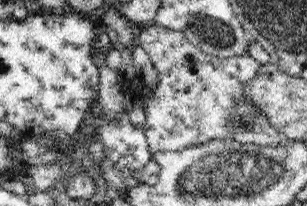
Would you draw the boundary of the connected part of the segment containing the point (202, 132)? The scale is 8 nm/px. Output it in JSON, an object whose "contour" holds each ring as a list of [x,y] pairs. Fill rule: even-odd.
{"contour":[[[155,24],[141,26],[137,42],[158,72],[157,86],[137,83],[136,79],[125,84],[140,98],[146,110],[143,131],[147,134],[152,156],[144,167],[145,185],[152,186],[159,181],[159,167],[153,153],[185,149],[212,138],[232,139],[243,145],[276,145],[287,141],[284,135],[267,123],[263,112],[256,111],[248,99],[242,99],[245,83],[255,78],[261,67],[253,57],[208,55],[193,45],[183,32]]]}

